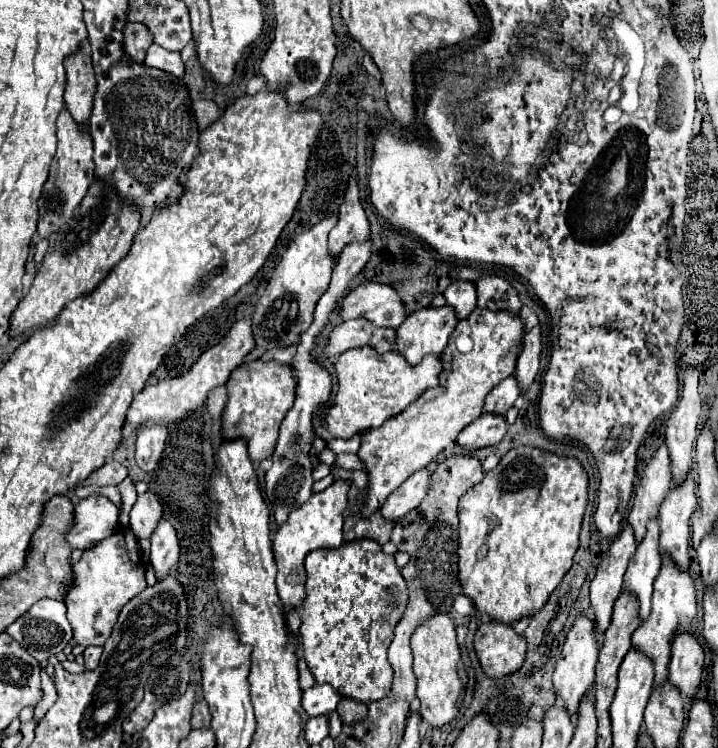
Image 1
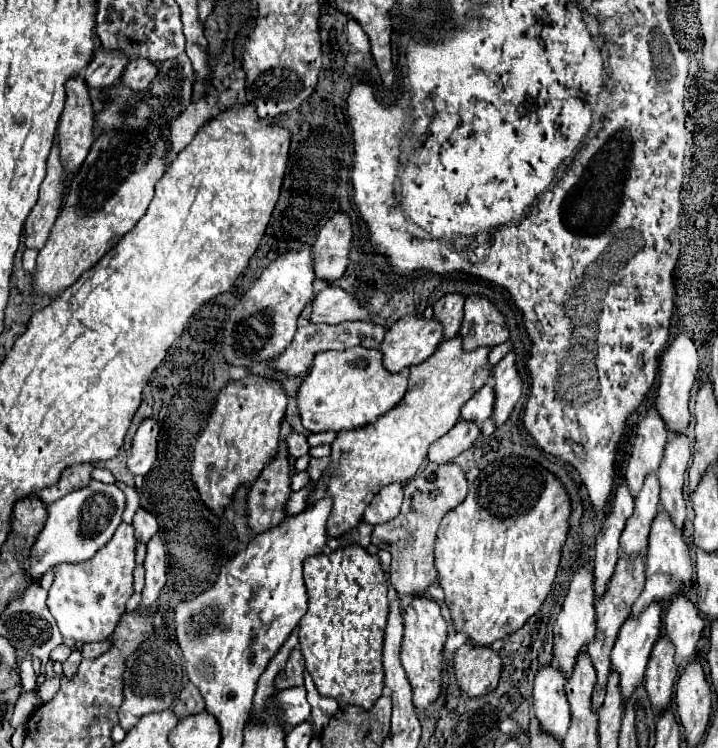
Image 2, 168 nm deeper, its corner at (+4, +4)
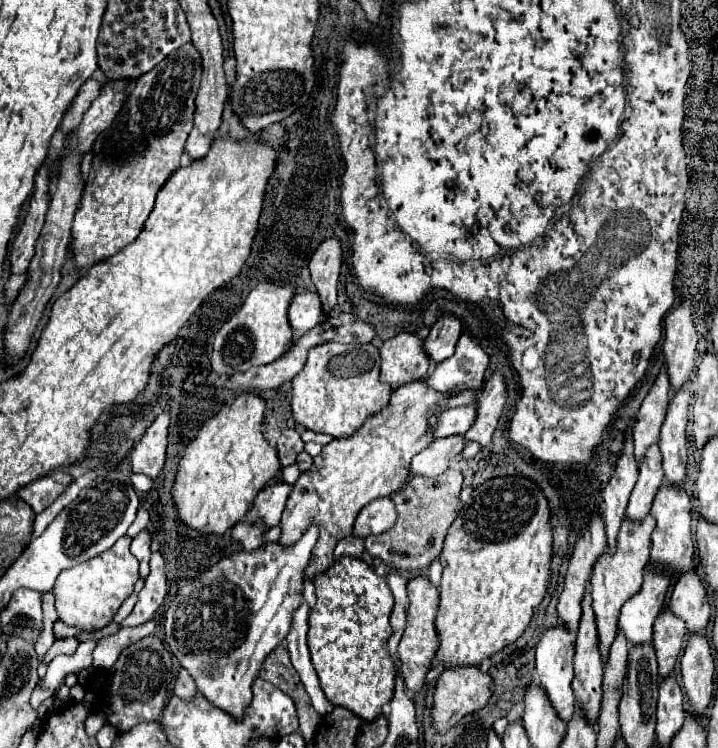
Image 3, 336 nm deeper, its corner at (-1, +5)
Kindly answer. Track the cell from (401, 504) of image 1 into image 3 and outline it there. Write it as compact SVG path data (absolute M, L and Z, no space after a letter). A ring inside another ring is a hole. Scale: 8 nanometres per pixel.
M384 496L380 500L372 500L368 506L362 508L354 522L354 534L356 536L370 536L370 534L382 534L384 530L390 530L390 526L396 524L396 504L390 496Z

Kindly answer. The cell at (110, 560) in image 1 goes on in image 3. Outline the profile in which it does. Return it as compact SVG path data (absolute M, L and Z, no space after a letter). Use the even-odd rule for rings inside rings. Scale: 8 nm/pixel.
M130 536L120 538L112 550L106 550L104 554L98 554L96 558L90 558L88 562L82 562L80 566L62 570L56 586L54 586L54 606L58 612L58 618L68 626L78 626L86 632L102 630L108 626L122 602L134 592L134 584L140 578L138 574L138 560L130 552Z

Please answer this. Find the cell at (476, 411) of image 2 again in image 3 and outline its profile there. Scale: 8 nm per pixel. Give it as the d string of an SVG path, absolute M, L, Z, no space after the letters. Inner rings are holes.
M476 404L450 408L438 418L438 428L434 434L436 438L446 438L452 434L466 434L472 428L472 422L476 422Z

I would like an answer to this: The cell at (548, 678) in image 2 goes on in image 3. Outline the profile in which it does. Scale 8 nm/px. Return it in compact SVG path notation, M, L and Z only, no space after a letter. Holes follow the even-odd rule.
M558 626L558 628L550 628L548 632L544 632L540 638L540 644L536 646L536 672L540 676L540 684L546 690L548 700L552 702L552 708L564 722L568 722L568 718L572 718L576 710L576 700L570 688L570 682L574 678L574 668L572 668L574 642L576 642L576 634Z

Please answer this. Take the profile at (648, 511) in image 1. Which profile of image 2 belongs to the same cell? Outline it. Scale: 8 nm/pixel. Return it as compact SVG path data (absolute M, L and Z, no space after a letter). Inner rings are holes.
M649 407L647 415L637 427L633 451L625 469L625 479L631 487L633 497L639 493L645 475L659 469L659 459L663 457L663 443L667 443L667 427L657 409Z

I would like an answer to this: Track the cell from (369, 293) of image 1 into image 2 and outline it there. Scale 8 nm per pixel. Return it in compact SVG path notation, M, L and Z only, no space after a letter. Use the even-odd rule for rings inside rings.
M329 285L317 293L311 301L311 313L307 315L311 323L337 325L349 319L369 319L369 311L359 305L347 291Z

